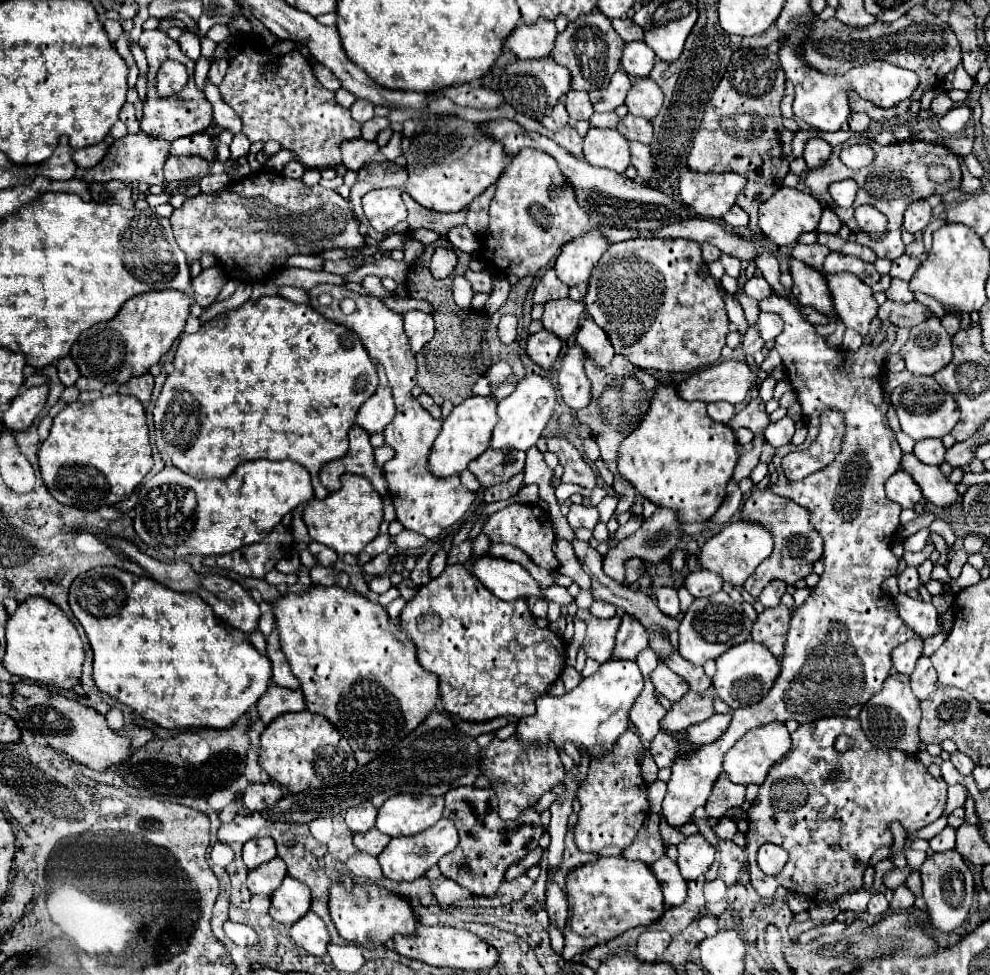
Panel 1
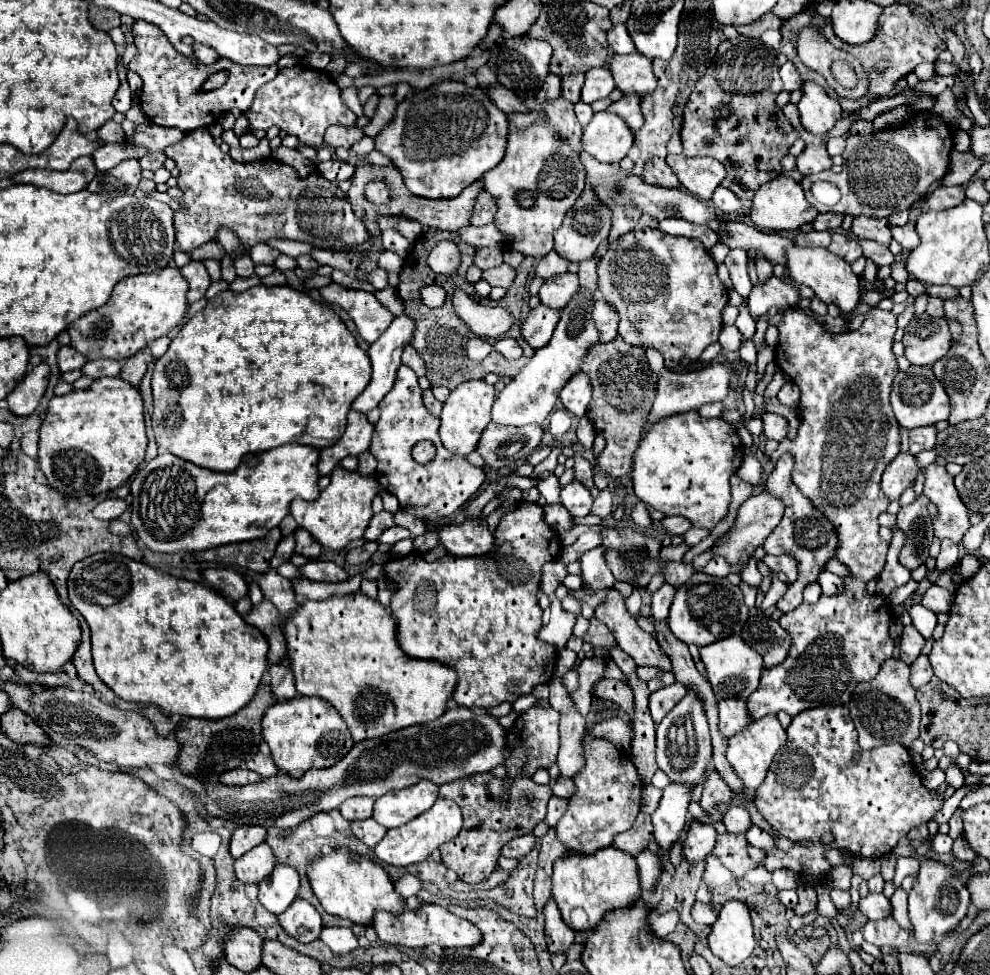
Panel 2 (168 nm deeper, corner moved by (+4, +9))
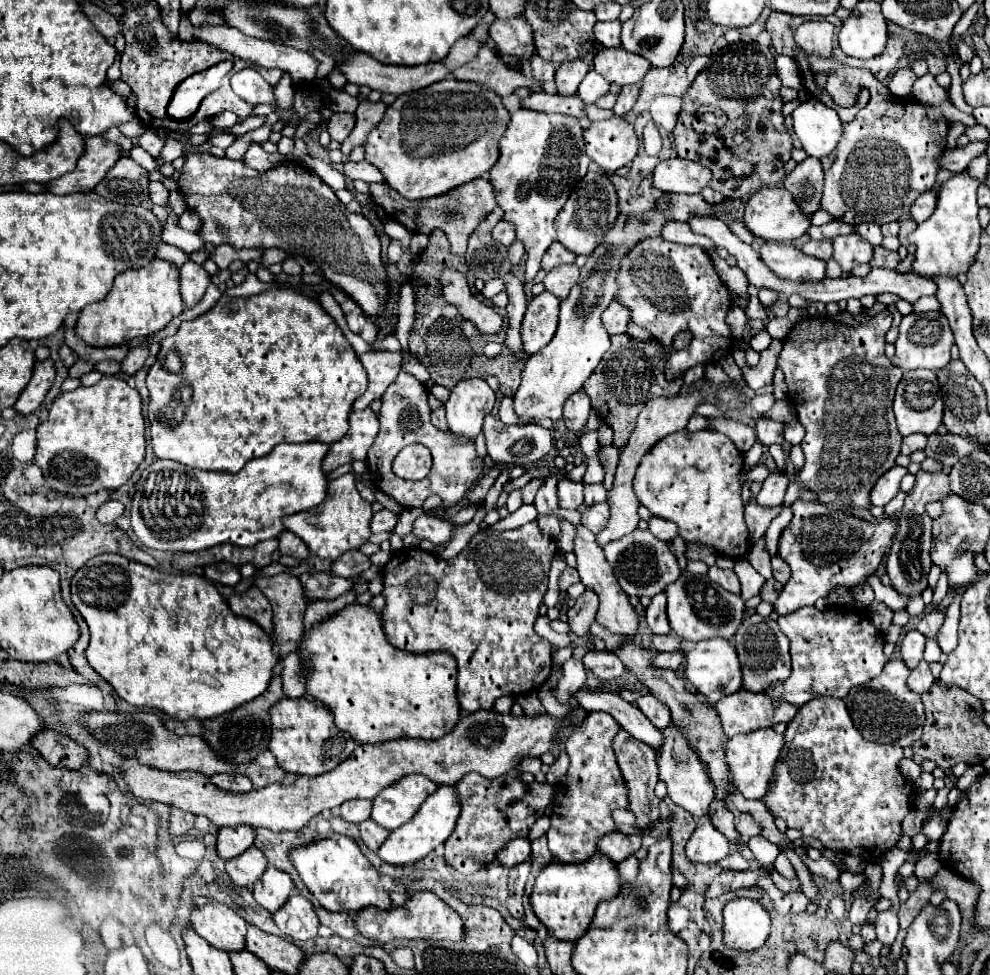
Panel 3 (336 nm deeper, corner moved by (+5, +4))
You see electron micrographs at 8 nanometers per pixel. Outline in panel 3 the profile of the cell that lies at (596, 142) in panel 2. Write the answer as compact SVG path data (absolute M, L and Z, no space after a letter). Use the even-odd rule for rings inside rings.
M614 115L606 121L594 121L584 131L586 155L606 173L632 163L638 153L638 139L626 119Z

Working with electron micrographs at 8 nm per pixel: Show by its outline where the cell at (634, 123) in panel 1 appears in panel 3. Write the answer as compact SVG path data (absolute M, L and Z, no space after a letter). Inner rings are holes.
M628 85L628 87L622 87L620 95L618 95L618 101L614 105L614 113L620 115L620 117L626 117L630 113L630 109L634 107L636 99L638 99L638 93L640 93L640 85Z

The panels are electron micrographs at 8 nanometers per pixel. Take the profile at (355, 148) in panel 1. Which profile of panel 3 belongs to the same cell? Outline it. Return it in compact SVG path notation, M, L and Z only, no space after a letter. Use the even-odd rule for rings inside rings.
M336 113L328 121L328 133L330 133L330 137L334 141L342 143L350 135L350 131L354 129L354 123L356 123L354 115L350 115L350 113Z

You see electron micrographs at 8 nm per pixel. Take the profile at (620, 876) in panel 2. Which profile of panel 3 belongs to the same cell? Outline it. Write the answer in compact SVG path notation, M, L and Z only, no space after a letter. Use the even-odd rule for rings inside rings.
M596 853L586 863L578 865L560 861L552 861L550 865L546 865L536 879L530 903L538 919L556 939L578 941L588 931L598 903L614 899L620 893L620 887L622 881L620 875L616 875L616 865L612 863L612 859L604 859L604 855Z

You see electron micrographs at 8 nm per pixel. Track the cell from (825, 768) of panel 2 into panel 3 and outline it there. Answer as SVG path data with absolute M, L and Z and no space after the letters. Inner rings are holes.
M818 697L798 709L784 733L784 749L774 765L772 783L764 795L764 803L772 817L786 821L788 829L798 829L802 835L818 839L824 847L856 855L864 861L880 861L882 855L896 847L902 837L902 821L912 811L914 783L900 773L904 753L894 745L868 743L852 725L842 699Z

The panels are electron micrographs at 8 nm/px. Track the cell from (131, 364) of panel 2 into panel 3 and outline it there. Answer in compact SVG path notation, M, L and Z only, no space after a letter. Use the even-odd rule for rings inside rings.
M146 347L130 349L130 351L128 351L128 355L126 355L126 357L124 357L124 361L122 361L122 373L124 373L124 375L128 375L128 377L132 377L138 369L142 369L142 367L144 367L146 359L148 359L148 349L146 349Z

